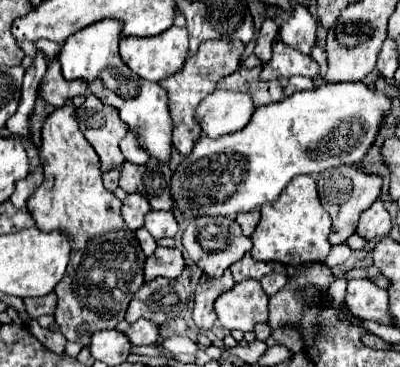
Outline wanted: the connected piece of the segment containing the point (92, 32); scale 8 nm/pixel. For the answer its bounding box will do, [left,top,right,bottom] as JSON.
[58,19,172,163]

